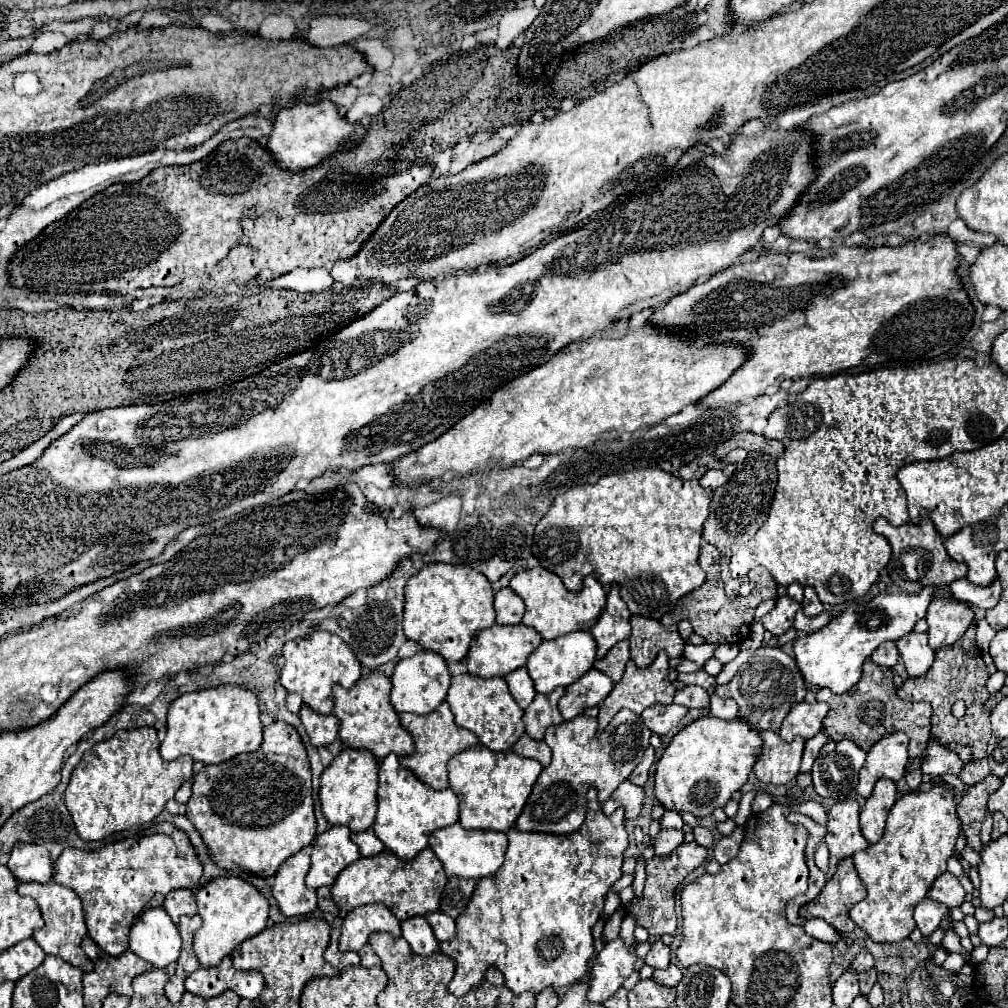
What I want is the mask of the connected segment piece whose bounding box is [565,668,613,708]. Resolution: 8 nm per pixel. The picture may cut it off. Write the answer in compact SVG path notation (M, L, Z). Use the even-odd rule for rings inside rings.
M591 668L587 674L583 674L575 684L571 684L565 692L565 698L571 698L571 696L583 696L585 698L585 706L583 708L589 708L589 706L597 706L601 704L609 692L613 690L613 682L609 676L605 676L603 672Z

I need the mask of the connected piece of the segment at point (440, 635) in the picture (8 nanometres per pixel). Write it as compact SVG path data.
M425 564L417 576L411 576L405 584L405 620L403 630L405 636L425 650L441 654L447 662L461 662L467 652L473 636L479 630L485 630L495 624L493 610L493 588L491 582L477 570L469 566L453 566L453 564Z

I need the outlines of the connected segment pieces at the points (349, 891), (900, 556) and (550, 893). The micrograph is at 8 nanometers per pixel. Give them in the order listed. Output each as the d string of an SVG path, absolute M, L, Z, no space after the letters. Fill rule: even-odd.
M425 848L421 854L417 854L417 858L409 862L399 860L389 850L383 850L377 856L359 858L349 868L345 868L335 880L331 888L331 896L343 912L351 912L357 906L381 902L399 920L407 920L413 916L425 916L429 912L437 912L445 884L447 884L447 874L439 858L433 854L433 850Z
M877 518L873 530L877 534L885 536L893 548L891 562L887 564L887 572L893 578L893 582L899 586L901 592L915 594L927 586L939 586L941 588L941 586L951 584L953 580L967 576L967 566L949 558L949 554L943 546L941 534L935 530L933 522L929 518L923 518L921 524L907 522L903 526L893 526L885 518Z
M595 792L587 796L587 818L585 822L581 824L579 830L575 830L573 834L567 834L567 836L557 836L557 834L537 834L537 832L519 832L515 828L511 828L507 832L507 838L509 838L509 846L507 846L507 854L505 854L505 862L503 866L497 870L497 874L493 874L493 878L481 878L475 892L473 892L473 898L469 902L469 906L465 908L465 912L457 918L457 934L449 940L449 942L443 942L441 944L441 952L447 954L449 958L455 960L455 976L453 980L449 982L449 992L455 994L455 996L465 996L473 986L477 986L483 976L485 976L485 970L489 966L497 966L503 976L505 976L505 982L507 982L507 988L515 994L521 994L521 992L543 992L545 988L553 988L555 992L559 992L563 986L569 986L569 984L575 984L583 978L583 974L587 972L587 966L589 966L589 960L593 956L593 936L591 936L591 928L593 924L601 918L603 914L603 904L605 904L605 894L607 890L621 878L621 864L623 864L623 852L629 844L629 836L625 832L625 826L623 826L625 818L623 818L623 810L617 808L611 816L605 816L601 812L601 804L595 800Z

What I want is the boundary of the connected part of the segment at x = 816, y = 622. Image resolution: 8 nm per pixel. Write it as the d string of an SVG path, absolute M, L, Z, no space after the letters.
M799 610L799 612L795 614L793 625L795 627L795 630L809 634L809 632L817 632L819 628L823 628L823 626L830 622L832 617L833 616L831 612L829 611L822 612L815 617L809 617L805 616L805 614Z

